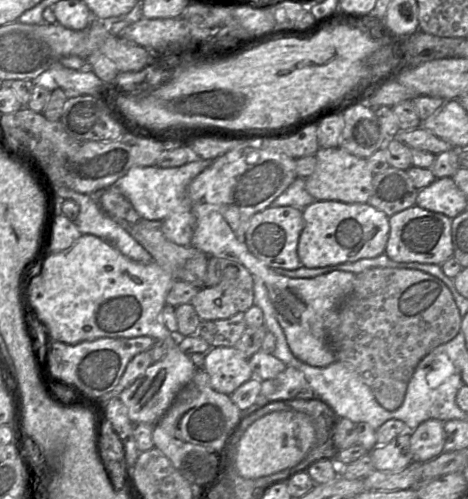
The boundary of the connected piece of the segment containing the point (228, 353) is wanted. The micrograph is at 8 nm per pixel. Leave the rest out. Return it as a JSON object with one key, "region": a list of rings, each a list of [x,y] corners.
{"region":[[[211,347],[204,359],[204,371],[208,374],[211,387],[220,393],[230,395],[238,387],[253,378],[249,358],[235,347]]]}

